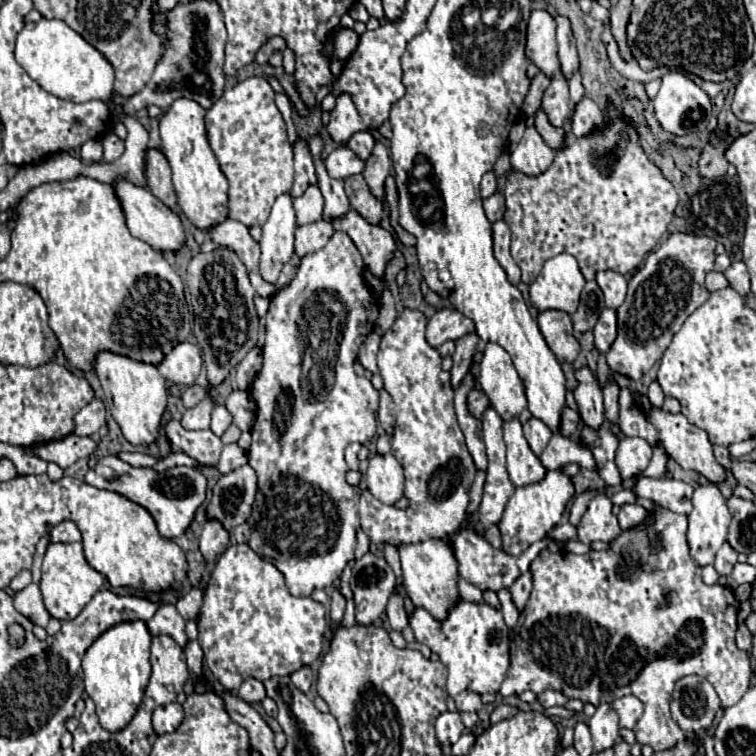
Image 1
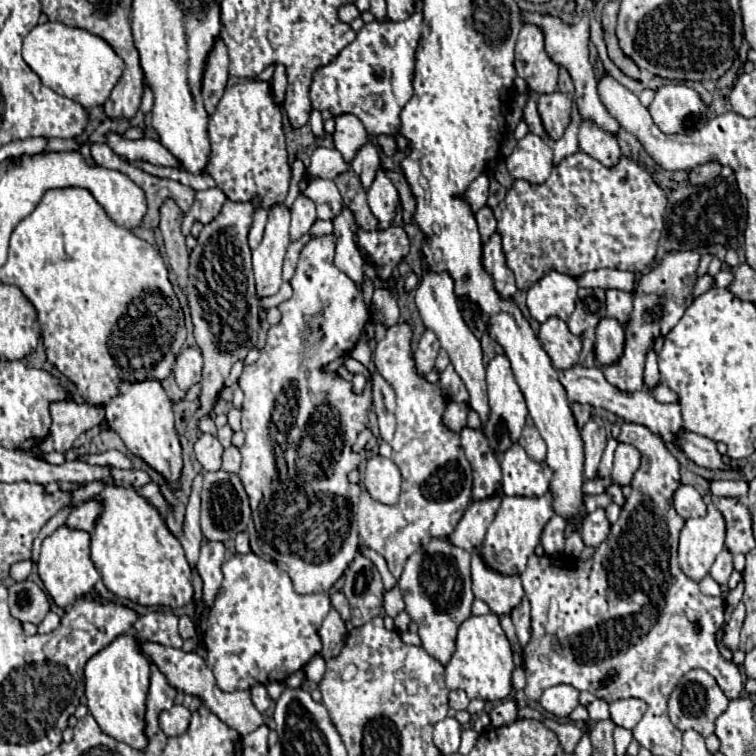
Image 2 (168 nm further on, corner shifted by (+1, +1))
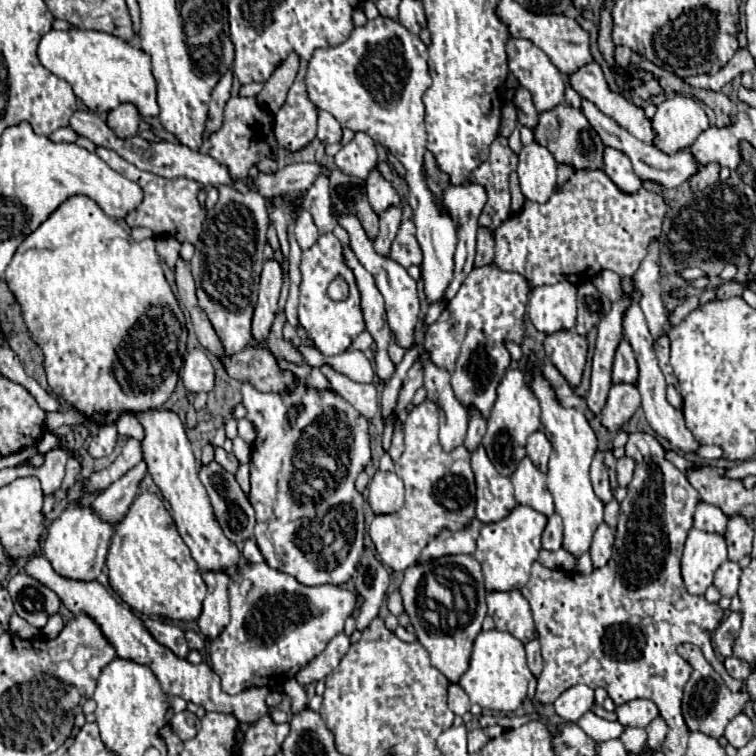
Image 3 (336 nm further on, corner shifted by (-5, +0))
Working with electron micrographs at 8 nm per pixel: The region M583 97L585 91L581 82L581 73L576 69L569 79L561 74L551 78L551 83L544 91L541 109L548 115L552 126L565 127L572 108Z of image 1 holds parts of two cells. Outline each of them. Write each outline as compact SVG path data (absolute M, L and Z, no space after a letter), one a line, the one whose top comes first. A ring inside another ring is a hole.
M576 69L576 71L572 73L572 77L569 78L569 96L572 108L575 107L581 98L585 97L579 69Z
M561 74L551 78L551 83L544 91L541 109L548 115L552 126L565 127L572 111L569 79Z

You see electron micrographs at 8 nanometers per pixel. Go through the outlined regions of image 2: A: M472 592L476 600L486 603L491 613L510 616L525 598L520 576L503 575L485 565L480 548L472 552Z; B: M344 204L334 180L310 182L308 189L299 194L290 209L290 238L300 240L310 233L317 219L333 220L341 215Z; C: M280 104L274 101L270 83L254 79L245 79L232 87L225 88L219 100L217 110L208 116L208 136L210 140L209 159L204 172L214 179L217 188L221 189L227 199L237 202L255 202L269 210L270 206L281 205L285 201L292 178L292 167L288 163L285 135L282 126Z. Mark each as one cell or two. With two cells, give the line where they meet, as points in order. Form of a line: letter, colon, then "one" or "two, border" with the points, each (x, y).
A: one
B: two, border (301, 194), (308, 196), (313, 201), (317, 218)
C: one

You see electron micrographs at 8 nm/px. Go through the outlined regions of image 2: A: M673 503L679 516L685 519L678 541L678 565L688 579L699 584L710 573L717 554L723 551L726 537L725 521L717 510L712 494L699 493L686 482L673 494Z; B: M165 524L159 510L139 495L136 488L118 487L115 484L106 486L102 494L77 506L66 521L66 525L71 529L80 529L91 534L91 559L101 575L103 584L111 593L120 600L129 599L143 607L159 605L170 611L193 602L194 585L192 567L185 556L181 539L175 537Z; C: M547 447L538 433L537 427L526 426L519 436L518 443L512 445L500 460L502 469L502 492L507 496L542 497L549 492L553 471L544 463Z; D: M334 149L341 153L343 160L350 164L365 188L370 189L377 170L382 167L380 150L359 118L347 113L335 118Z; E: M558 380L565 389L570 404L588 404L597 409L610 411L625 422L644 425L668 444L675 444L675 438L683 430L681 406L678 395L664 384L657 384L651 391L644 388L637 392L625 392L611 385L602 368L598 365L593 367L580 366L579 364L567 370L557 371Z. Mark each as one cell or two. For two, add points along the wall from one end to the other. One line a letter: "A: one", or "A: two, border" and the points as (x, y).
A: two, border (703, 493), (702, 499), (706, 505), (706, 512), (702, 516), (691, 517), (685, 520)
B: two, border (96, 498), (102, 503), (102, 510), (90, 533)
C: two, border (518, 443), (531, 458), (543, 462)
D: two, border (371, 141), (368, 141), (349, 163)
E: two, border (651, 391), (652, 396), (659, 402), (677, 402)

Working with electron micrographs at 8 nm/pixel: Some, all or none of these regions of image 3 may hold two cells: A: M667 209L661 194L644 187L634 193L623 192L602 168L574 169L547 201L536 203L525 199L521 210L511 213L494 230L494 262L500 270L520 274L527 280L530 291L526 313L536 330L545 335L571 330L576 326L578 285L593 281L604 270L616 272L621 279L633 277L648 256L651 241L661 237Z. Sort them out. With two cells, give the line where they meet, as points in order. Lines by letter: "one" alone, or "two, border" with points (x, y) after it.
A: two, border (577, 285), (567, 280), (560, 280), (555, 283), (538, 285), (530, 289)

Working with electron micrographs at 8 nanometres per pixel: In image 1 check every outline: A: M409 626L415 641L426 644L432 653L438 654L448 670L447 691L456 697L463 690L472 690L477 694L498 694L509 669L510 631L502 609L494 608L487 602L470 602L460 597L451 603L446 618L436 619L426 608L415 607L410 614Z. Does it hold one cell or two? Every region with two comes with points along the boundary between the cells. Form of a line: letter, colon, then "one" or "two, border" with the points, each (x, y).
A: one

